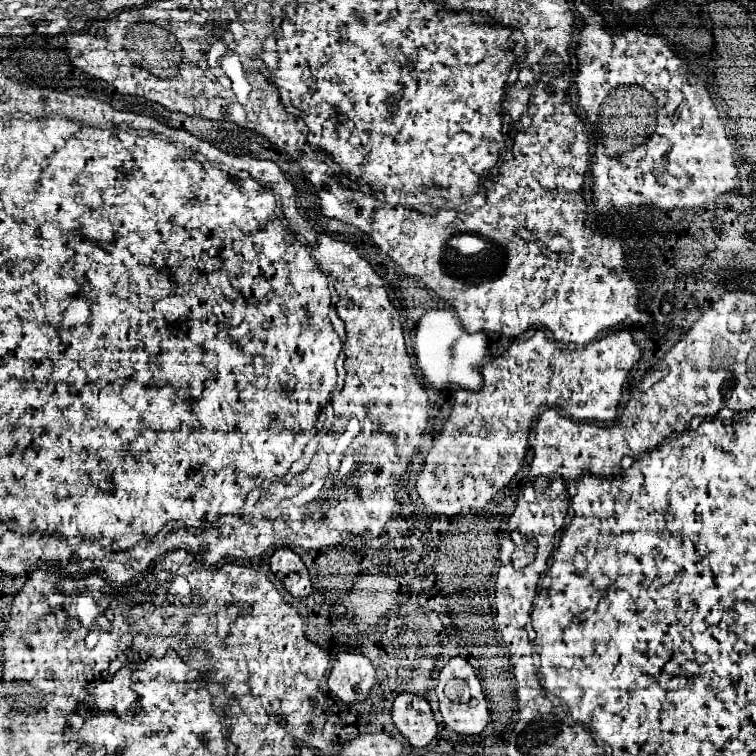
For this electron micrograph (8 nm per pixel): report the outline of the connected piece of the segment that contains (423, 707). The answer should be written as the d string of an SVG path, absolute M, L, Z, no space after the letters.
M400 694L392 706L392 720L412 748L426 748L436 738L436 720L422 696Z

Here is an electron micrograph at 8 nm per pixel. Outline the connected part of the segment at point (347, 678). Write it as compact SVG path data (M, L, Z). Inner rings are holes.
M356 652L338 654L328 676L330 692L338 696L344 704L364 702L376 682L376 670L372 662Z

